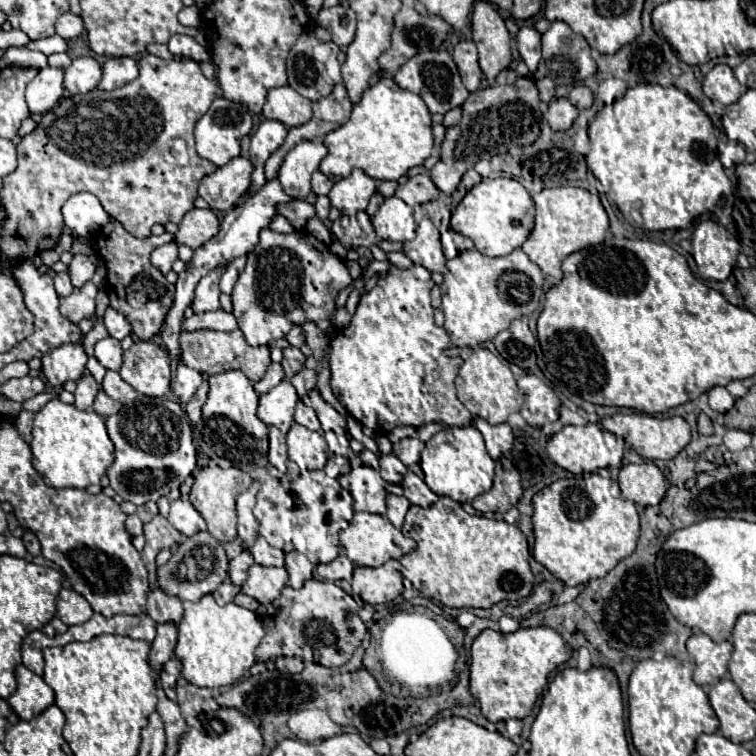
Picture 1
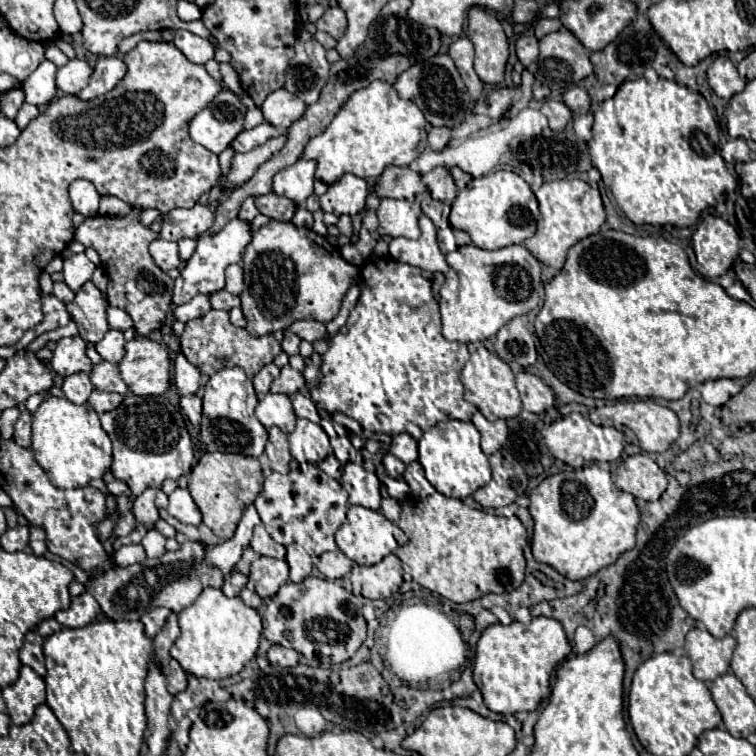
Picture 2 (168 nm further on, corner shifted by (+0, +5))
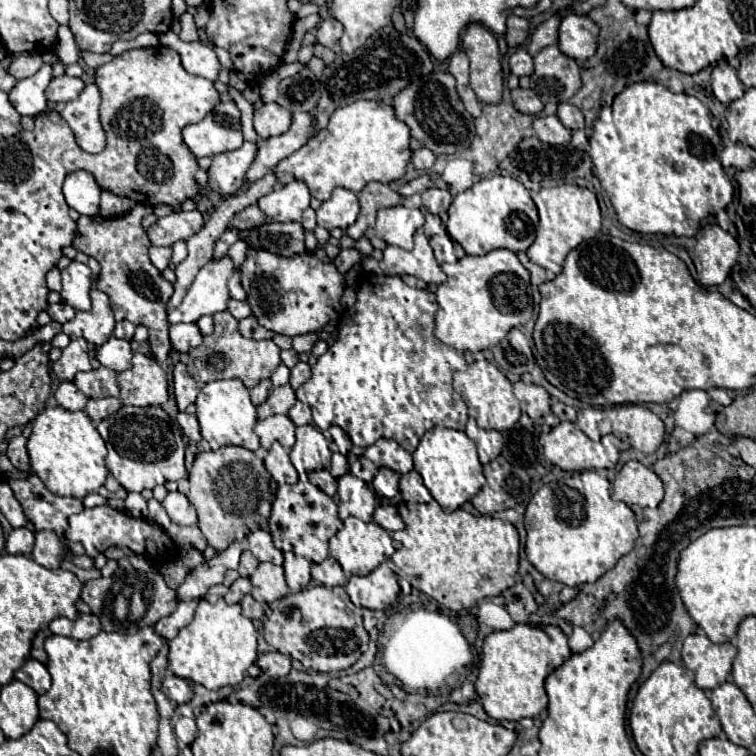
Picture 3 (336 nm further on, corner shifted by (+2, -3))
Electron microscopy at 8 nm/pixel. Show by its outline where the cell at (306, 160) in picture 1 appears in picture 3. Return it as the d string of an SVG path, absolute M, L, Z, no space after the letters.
M294 180L286 186L276 186L270 194L262 196L258 206L268 220L300 222L302 212L310 206L310 192L302 180Z

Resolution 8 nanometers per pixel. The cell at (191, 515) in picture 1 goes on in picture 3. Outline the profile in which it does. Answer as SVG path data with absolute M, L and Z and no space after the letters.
M168 492L168 496L164 498L162 506L168 512L170 520L176 522L176 524L190 526L190 524L196 524L198 522L196 520L196 510L188 502L188 498L184 494L180 494L180 492Z

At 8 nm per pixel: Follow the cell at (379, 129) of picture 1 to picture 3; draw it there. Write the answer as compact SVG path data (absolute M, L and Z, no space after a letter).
M356 100L354 104L338 108L324 130L310 138L310 142L292 156L280 160L272 172L276 174L276 182L280 186L288 180L302 180L312 198L324 202L336 186L360 192L364 184L372 180L390 184L402 178L406 166L410 164L410 156L410 128L396 118L394 108L384 102Z

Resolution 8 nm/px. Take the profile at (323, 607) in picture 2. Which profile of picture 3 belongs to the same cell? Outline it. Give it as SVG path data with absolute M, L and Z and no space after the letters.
M326 586L306 588L270 604L270 614L264 622L264 638L272 648L300 660L304 668L314 672L346 670L368 648L368 632L364 630L362 616L352 612Z

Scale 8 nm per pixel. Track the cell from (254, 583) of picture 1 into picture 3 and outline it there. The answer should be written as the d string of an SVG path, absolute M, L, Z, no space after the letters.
M260 562L256 572L250 576L250 582L254 584L252 598L258 602L274 602L290 592L284 580L284 568L274 566L272 562Z

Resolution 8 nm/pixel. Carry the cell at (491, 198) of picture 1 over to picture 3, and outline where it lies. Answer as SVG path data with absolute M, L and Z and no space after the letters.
M492 176L478 180L472 188L454 196L448 210L446 230L450 238L456 240L454 247L458 259L466 254L482 256L496 248L522 252L532 246L536 236L534 222L530 218L538 218L538 210L528 190L510 176Z

